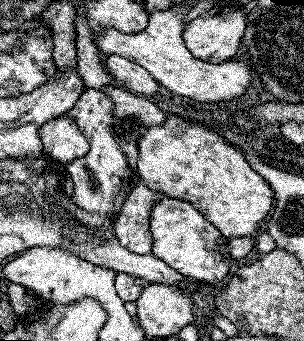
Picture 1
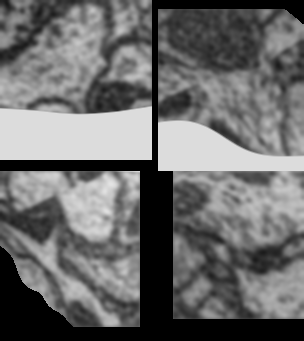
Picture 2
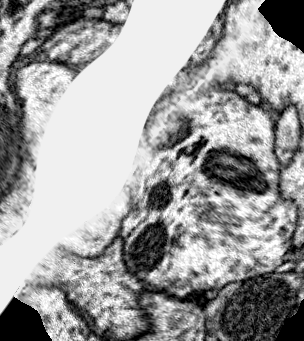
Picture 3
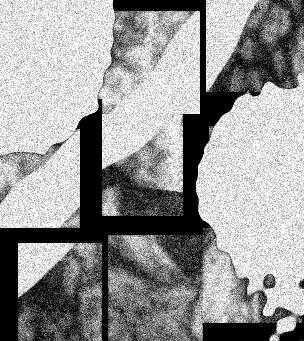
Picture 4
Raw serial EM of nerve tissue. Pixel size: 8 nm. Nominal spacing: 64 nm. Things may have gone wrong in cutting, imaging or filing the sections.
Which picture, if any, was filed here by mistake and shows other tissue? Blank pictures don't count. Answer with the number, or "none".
1

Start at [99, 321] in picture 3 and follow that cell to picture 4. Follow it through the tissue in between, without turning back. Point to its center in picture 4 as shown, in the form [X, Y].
[128, 316]

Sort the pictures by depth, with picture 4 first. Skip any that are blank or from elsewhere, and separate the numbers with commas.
4, 2, 3

